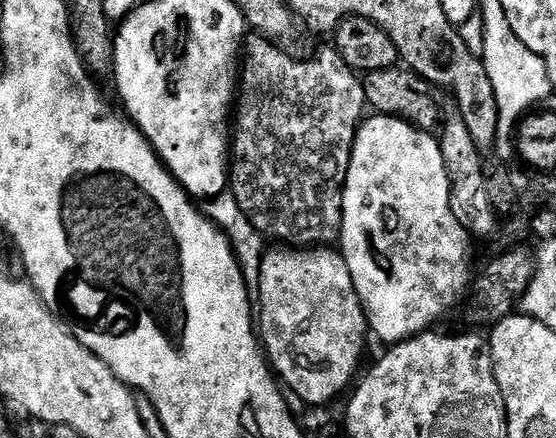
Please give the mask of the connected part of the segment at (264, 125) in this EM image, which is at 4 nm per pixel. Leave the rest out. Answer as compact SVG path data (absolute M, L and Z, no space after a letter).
M253 34L251 38L245 42L242 48L242 67L244 63L244 72L241 70L238 75L238 102L234 107L234 138L230 143L230 194L232 198L238 201L238 205L242 209L242 213L246 213L248 220L254 225L254 229L259 231L264 236L265 240L275 242L280 245L287 245L292 249L324 249L329 245L335 244L340 237L340 226L344 224L344 182L348 176L348 170L350 169L350 161L352 160L352 146L356 141L357 132L360 129L362 120L366 115L366 100L364 97L364 84L361 76L357 72L348 67L346 61L342 59L339 53L335 49L329 49L329 51L320 51L313 59L308 59L303 63L300 59L295 59L292 55L287 55L283 46L277 45L270 39L265 39L264 36Z

